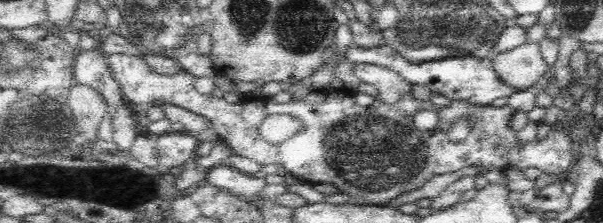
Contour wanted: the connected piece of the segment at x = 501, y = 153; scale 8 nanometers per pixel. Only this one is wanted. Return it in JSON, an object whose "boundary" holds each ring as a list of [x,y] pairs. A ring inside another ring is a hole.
{"boundary":[[[114,53],[107,56],[108,67],[112,76],[118,82],[122,90],[122,97],[131,101],[132,104],[145,102],[146,100],[168,100],[180,106],[194,111],[198,115],[205,117],[217,132],[217,137],[222,139],[224,145],[234,155],[251,159],[261,166],[268,164],[281,165],[288,174],[294,174],[298,181],[305,183],[329,183],[344,197],[342,206],[363,207],[363,206],[384,206],[388,205],[392,199],[406,195],[420,187],[433,177],[462,171],[464,167],[481,166],[484,170],[505,170],[519,169],[522,171],[526,167],[537,167],[543,174],[557,174],[564,176],[570,171],[569,166],[576,162],[570,147],[568,129],[563,131],[551,131],[548,135],[538,141],[534,140],[527,145],[521,146],[517,143],[516,131],[508,126],[510,115],[513,110],[509,107],[493,107],[491,105],[470,105],[466,102],[452,102],[450,106],[436,106],[431,101],[420,101],[410,97],[404,97],[400,101],[391,105],[375,100],[369,107],[362,107],[354,100],[354,93],[344,90],[327,87],[326,89],[311,90],[303,99],[287,103],[276,103],[269,98],[242,98],[240,102],[228,103],[224,98],[216,97],[211,93],[202,93],[194,86],[194,76],[186,71],[172,75],[162,74],[150,67],[143,56],[133,56],[124,53]],[[418,111],[436,111],[438,124],[434,129],[422,131],[414,124],[414,117]],[[286,114],[299,123],[299,128],[286,136],[278,143],[262,135],[259,130],[261,121],[267,115]],[[465,121],[467,132],[462,143],[452,140],[452,129],[456,123]]]}

